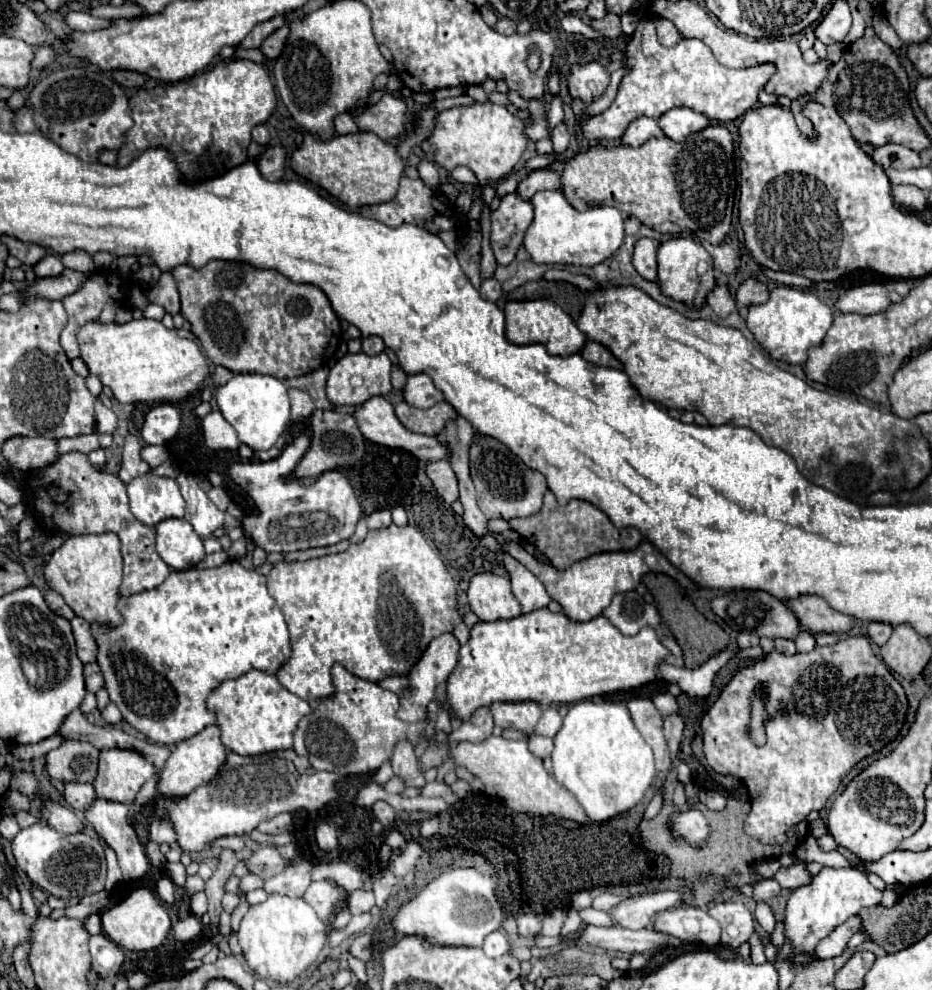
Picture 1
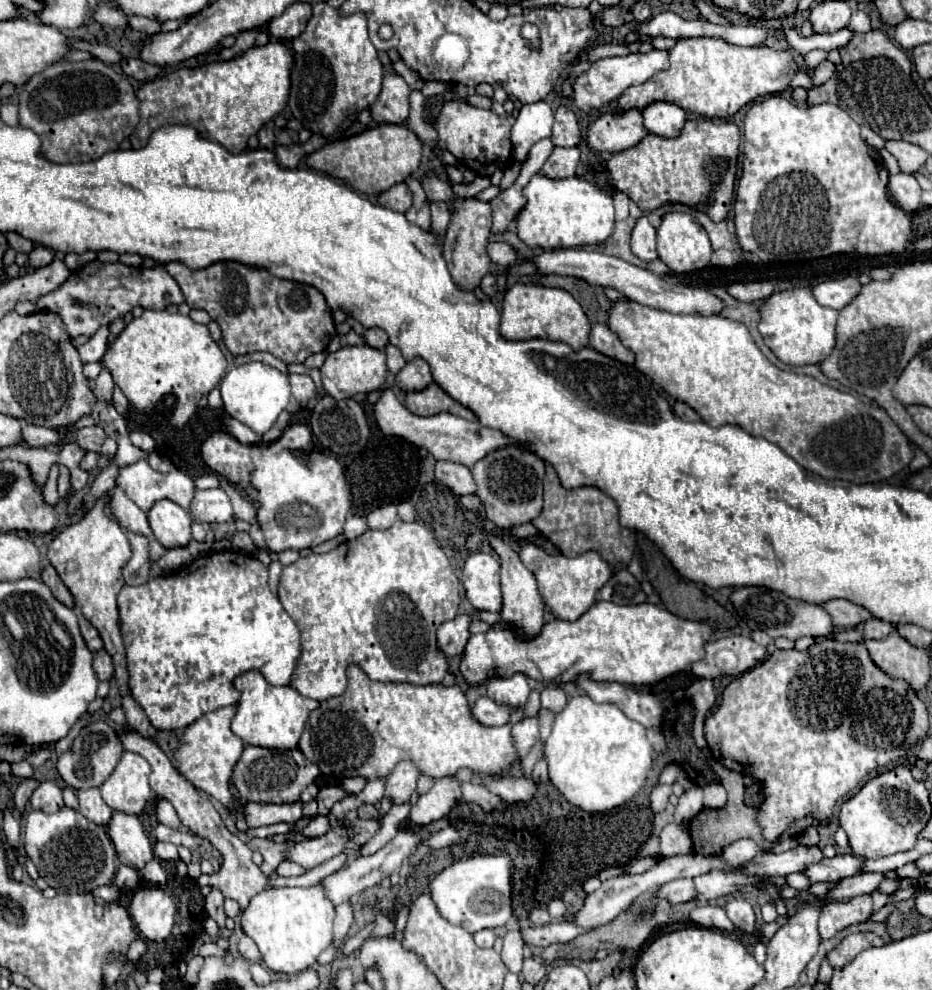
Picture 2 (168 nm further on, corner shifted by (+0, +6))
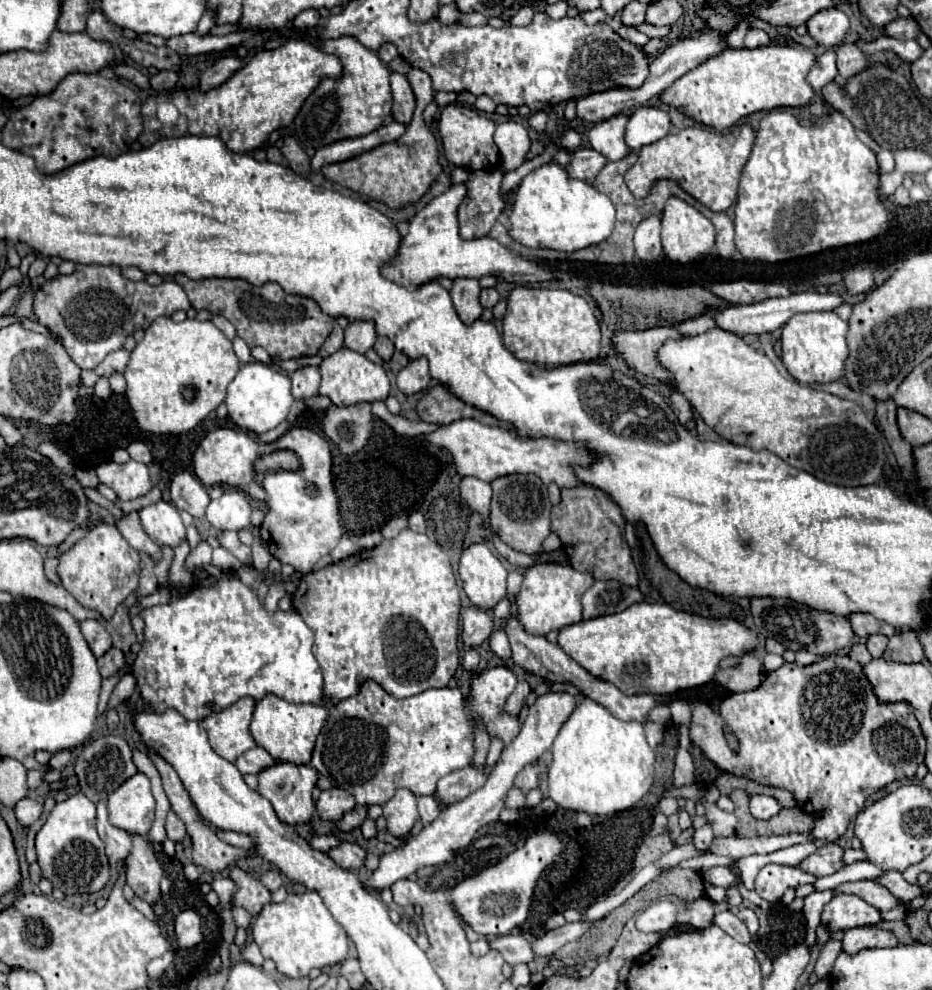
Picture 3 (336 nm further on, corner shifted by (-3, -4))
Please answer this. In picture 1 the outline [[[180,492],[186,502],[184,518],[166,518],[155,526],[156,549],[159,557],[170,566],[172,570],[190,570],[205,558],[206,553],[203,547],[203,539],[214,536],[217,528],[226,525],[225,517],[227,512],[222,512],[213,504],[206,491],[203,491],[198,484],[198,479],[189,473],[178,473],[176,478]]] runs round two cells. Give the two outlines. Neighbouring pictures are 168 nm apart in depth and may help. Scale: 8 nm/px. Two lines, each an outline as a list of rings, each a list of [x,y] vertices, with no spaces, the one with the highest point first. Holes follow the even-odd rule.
[[[178,473],[176,478],[180,492],[186,502],[184,519],[193,526],[198,536],[202,539],[214,536],[217,528],[226,525],[225,517],[227,512],[222,512],[213,504],[206,491],[203,491],[198,484],[198,479],[189,473]]]
[[[166,518],[155,526],[159,557],[172,570],[190,570],[205,558],[203,539],[184,518]]]

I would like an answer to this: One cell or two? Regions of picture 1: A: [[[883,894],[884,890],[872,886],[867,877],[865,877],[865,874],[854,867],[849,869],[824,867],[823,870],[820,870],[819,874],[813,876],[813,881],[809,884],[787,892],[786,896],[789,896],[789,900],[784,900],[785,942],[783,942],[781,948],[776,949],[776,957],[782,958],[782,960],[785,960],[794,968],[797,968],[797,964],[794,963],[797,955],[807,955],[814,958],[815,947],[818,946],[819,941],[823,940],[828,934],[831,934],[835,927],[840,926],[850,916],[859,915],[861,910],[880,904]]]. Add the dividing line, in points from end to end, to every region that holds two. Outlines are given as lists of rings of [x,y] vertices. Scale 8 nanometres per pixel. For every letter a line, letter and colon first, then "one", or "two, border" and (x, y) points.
A: one

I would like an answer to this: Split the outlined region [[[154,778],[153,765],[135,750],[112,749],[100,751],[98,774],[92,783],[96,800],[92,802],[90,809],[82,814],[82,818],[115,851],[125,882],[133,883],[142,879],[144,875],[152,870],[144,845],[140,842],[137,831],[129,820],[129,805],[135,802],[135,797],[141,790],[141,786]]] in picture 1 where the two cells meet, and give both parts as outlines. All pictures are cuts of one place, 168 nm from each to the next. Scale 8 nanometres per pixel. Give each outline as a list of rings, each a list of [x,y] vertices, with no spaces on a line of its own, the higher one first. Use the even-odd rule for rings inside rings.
[[[135,750],[100,751],[98,774],[93,781],[96,798],[133,804],[145,782],[155,778],[155,770]]]
[[[96,798],[96,800],[92,802],[90,809],[87,809],[86,812],[82,814],[82,818],[87,822],[87,825],[93,827],[95,833],[100,835],[103,841],[115,851],[117,861],[119,861],[119,868],[121,868],[125,882],[133,883],[151,872],[152,868],[147,858],[148,856],[145,853],[144,845],[140,842],[137,831],[134,826],[132,826],[131,820],[129,820],[128,804]]]

